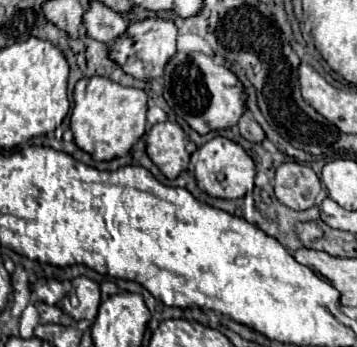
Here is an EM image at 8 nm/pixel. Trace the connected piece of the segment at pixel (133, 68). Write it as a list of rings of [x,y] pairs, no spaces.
[[[147,17],[147,19],[141,19],[141,21],[133,21],[127,27],[127,33],[123,33],[123,37],[119,37],[119,41],[113,41],[109,45],[109,57],[125,73],[133,75],[135,79],[149,81],[149,79],[163,75],[167,61],[175,53],[175,37],[177,37],[177,27],[171,19]]]

